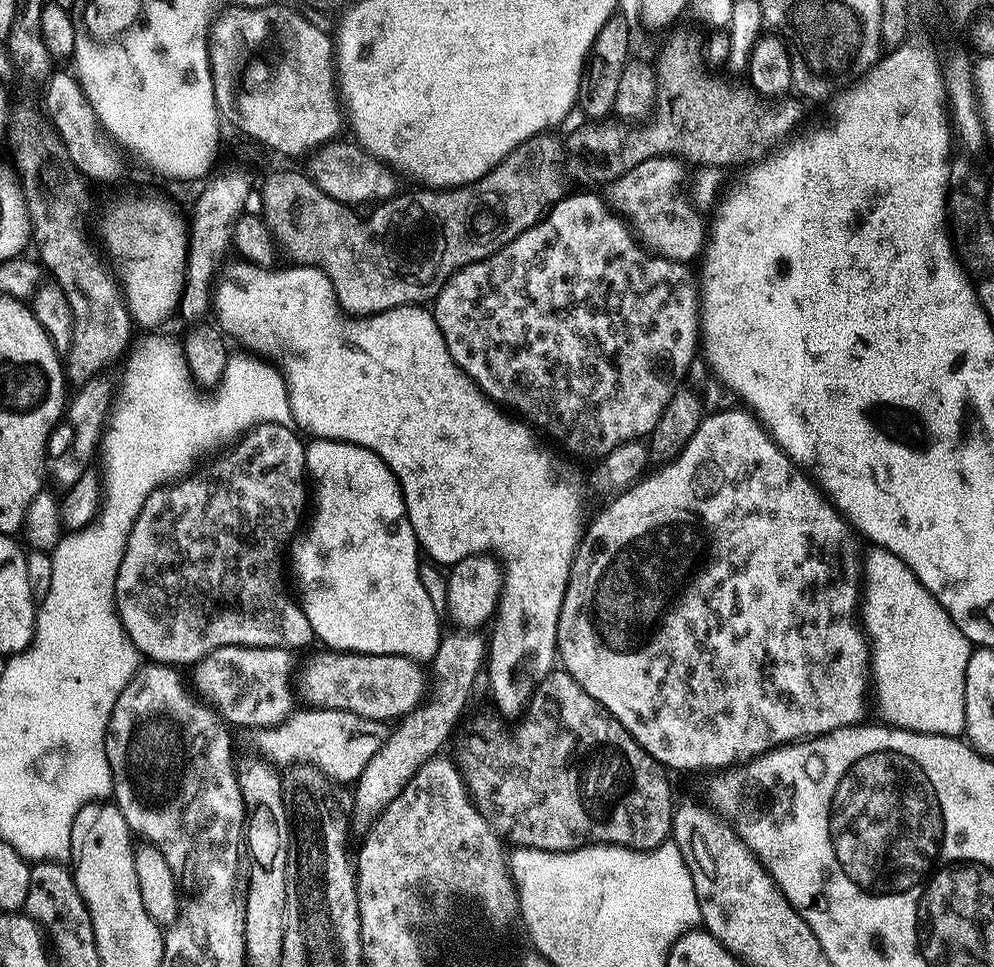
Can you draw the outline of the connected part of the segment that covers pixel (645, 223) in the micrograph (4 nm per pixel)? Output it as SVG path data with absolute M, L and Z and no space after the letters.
M675 156L646 158L646 162L638 162L634 170L626 170L626 174L607 185L606 203L612 212L626 221L636 240L653 256L692 262L704 251L706 220L692 209L691 202L680 193L684 168L685 165Z

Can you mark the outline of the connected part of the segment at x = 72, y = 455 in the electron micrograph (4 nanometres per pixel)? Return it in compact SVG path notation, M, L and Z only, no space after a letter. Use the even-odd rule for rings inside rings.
M97 378L79 385L76 397L66 404L66 418L61 419L48 439L46 472L60 490L74 486L82 474L93 467L98 456L98 445L103 428L114 399L113 385L108 385L104 378Z

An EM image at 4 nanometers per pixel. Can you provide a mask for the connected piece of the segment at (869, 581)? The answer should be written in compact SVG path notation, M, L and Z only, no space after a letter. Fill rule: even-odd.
M872 546L869 549L868 557L865 560L863 557L862 560L862 599L858 604L858 620L870 645L870 684L872 688L876 687L876 708L880 711L881 716L879 719L885 725L905 728L911 732L929 732L935 736L959 737L964 732L966 722L966 666L972 657L974 645L964 637L962 630L958 630L958 626L954 626L948 611L933 598L930 590L926 590L926 586L922 586L922 582L918 582L918 578L912 573L910 566L902 562L902 558L898 558L885 548Z

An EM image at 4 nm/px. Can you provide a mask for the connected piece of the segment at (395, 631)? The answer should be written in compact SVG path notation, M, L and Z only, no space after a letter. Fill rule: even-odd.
M319 438L311 443L304 450L304 466L311 483L316 483L316 517L308 533L297 535L291 545L290 572L296 575L298 603L310 622L313 637L339 652L402 655L415 662L432 661L442 639L440 616L420 577L416 535L404 515L400 483L378 454L362 446Z

